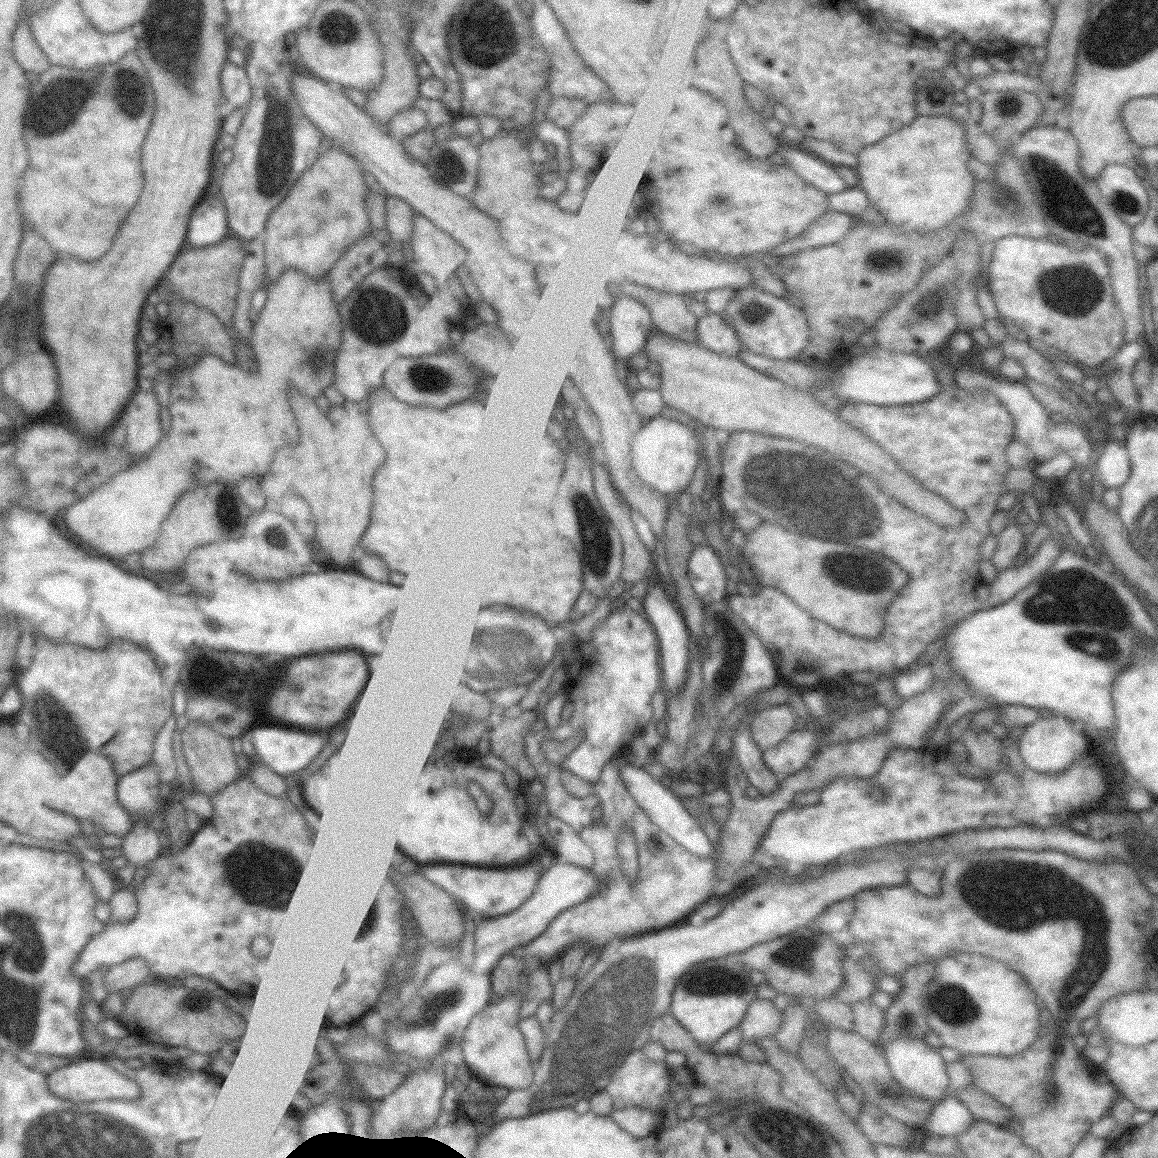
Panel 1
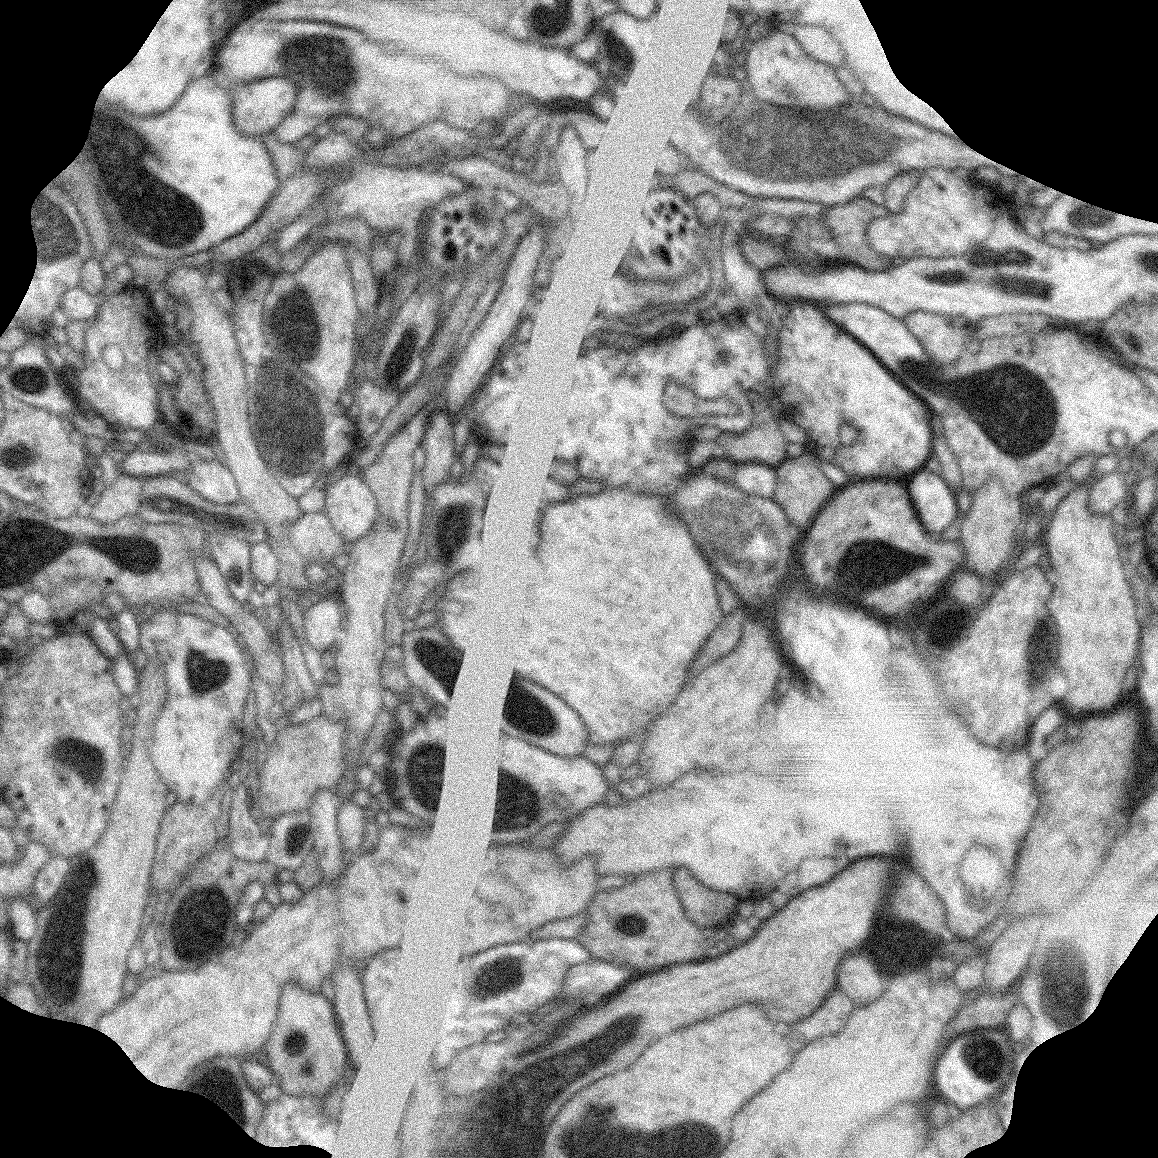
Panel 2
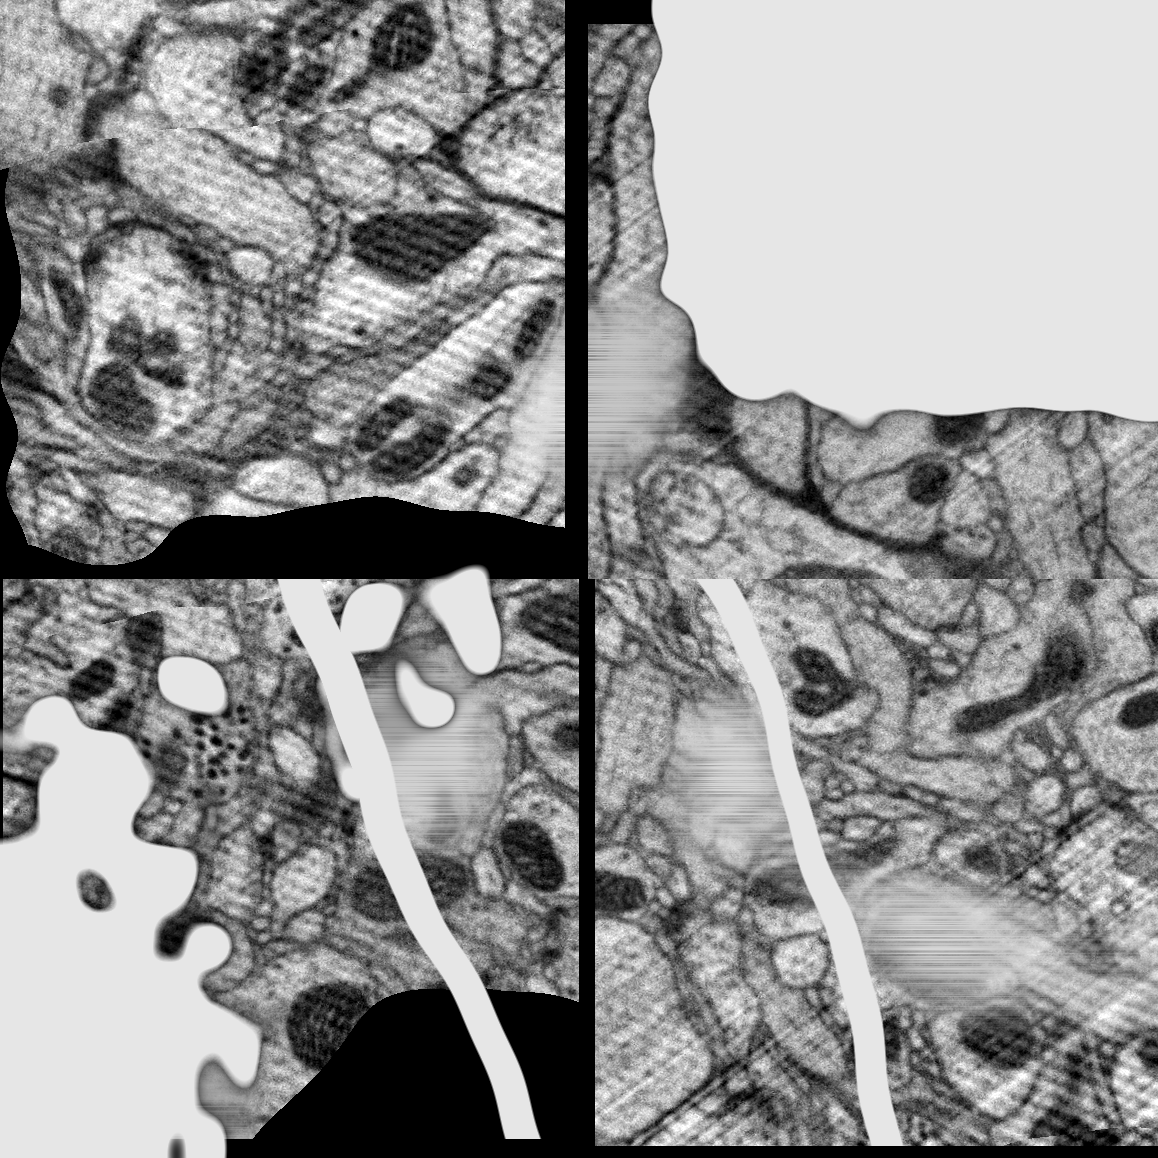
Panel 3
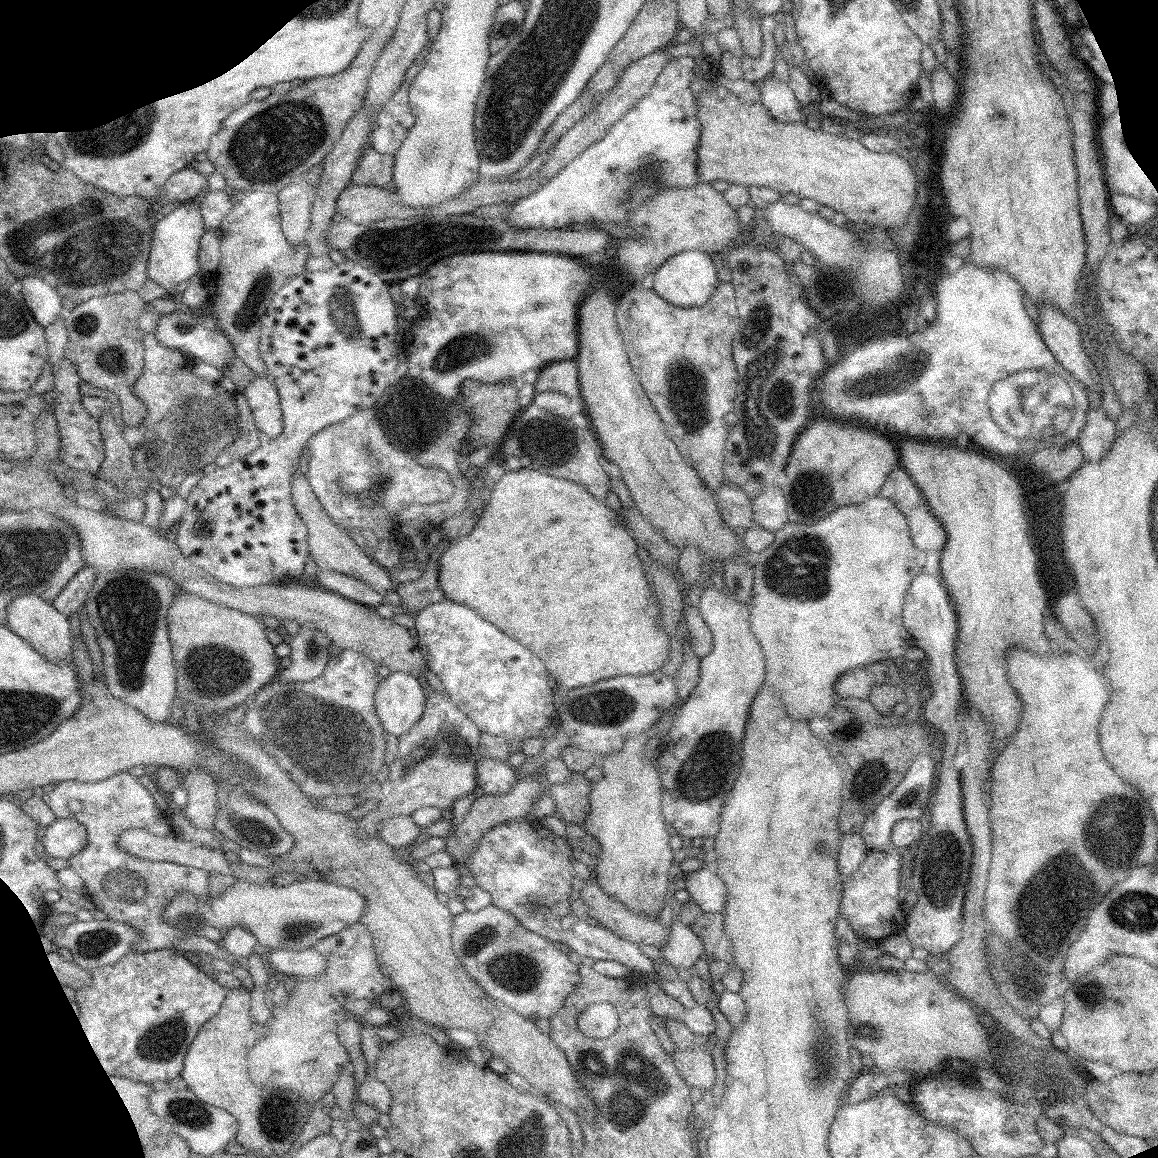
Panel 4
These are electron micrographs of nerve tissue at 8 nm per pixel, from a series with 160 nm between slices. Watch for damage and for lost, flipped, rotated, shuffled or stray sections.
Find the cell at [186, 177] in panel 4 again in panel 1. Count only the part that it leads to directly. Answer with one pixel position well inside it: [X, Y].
[764, 1019]

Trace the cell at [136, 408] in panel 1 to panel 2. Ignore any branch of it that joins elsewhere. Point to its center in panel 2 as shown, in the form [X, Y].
[812, 873]

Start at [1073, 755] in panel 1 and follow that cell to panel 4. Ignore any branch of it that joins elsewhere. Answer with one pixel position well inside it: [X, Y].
[35, 619]

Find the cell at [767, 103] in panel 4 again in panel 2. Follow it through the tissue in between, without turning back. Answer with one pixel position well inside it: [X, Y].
[1104, 495]

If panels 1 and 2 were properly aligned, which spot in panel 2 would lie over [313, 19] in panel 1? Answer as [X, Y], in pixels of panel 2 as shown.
[303, 1066]

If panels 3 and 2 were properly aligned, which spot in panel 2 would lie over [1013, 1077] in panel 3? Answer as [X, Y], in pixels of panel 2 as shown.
[313, 274]

